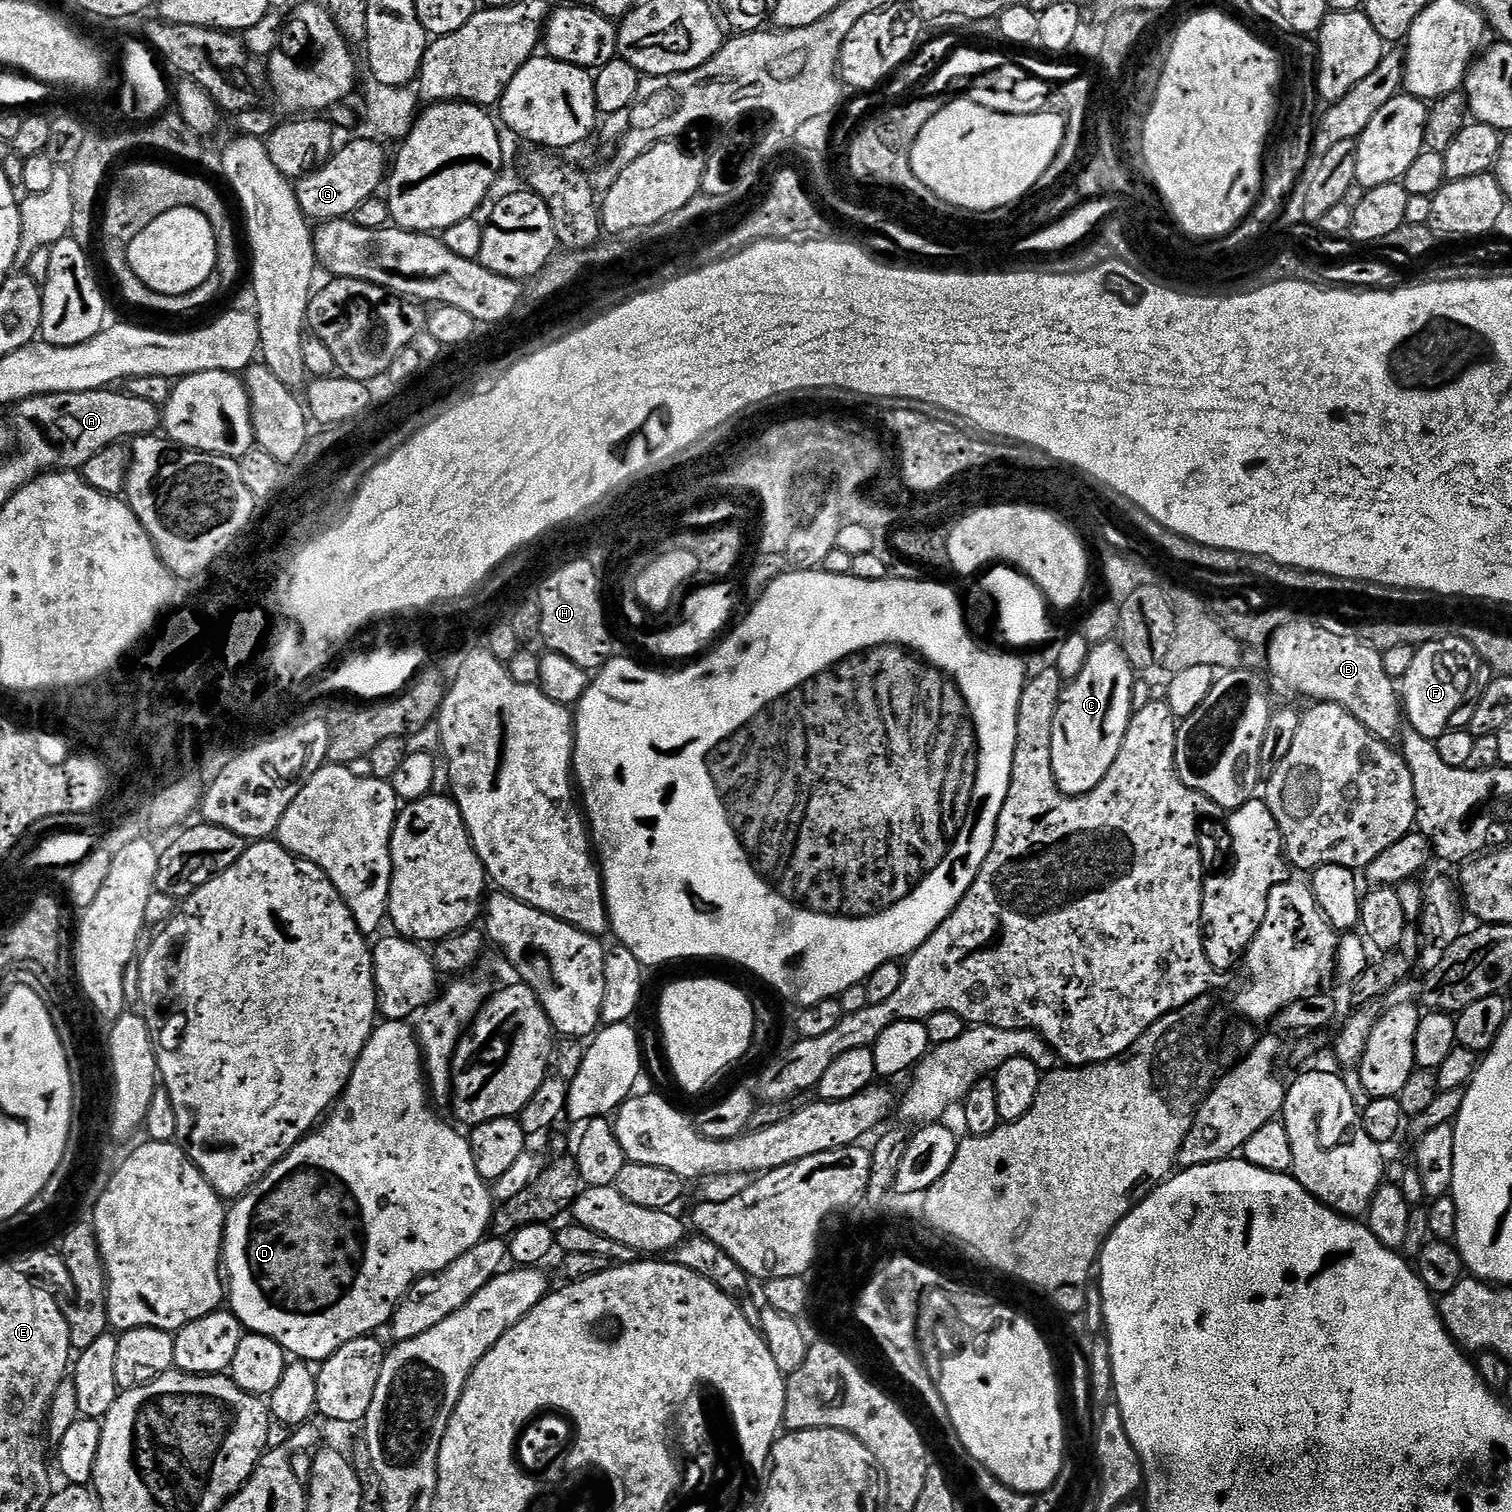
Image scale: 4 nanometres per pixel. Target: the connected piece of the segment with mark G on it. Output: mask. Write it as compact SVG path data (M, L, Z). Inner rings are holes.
M379 139L352 140L335 149L323 165L295 181L298 206L312 222L343 220L351 217L360 204L375 197L390 172L390 156L384 153L385 145Z

